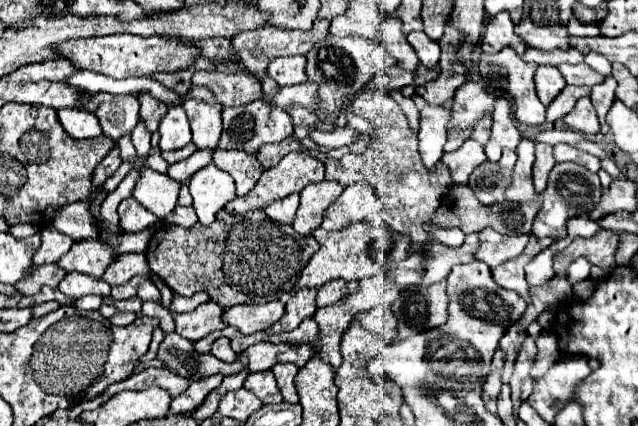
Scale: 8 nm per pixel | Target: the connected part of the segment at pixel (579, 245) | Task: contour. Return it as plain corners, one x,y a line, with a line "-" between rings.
601,230
591,236
591,238
577,238
571,246
565,248
565,254
571,256
585,256
591,264
597,264
601,268
605,268
607,272
611,272
611,268
617,266
615,262
615,252
617,252
617,234
611,230

